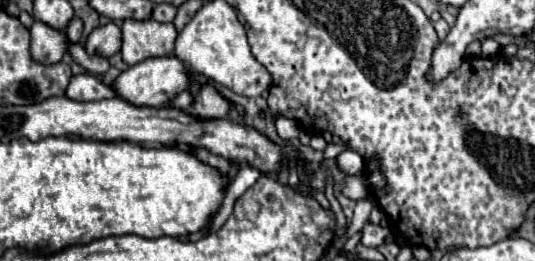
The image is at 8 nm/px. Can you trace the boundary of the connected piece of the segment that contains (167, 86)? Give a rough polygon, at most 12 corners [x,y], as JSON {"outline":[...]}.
{"outline":[[177,57],[125,69],[113,91],[137,107],[161,107],[189,85]]}

